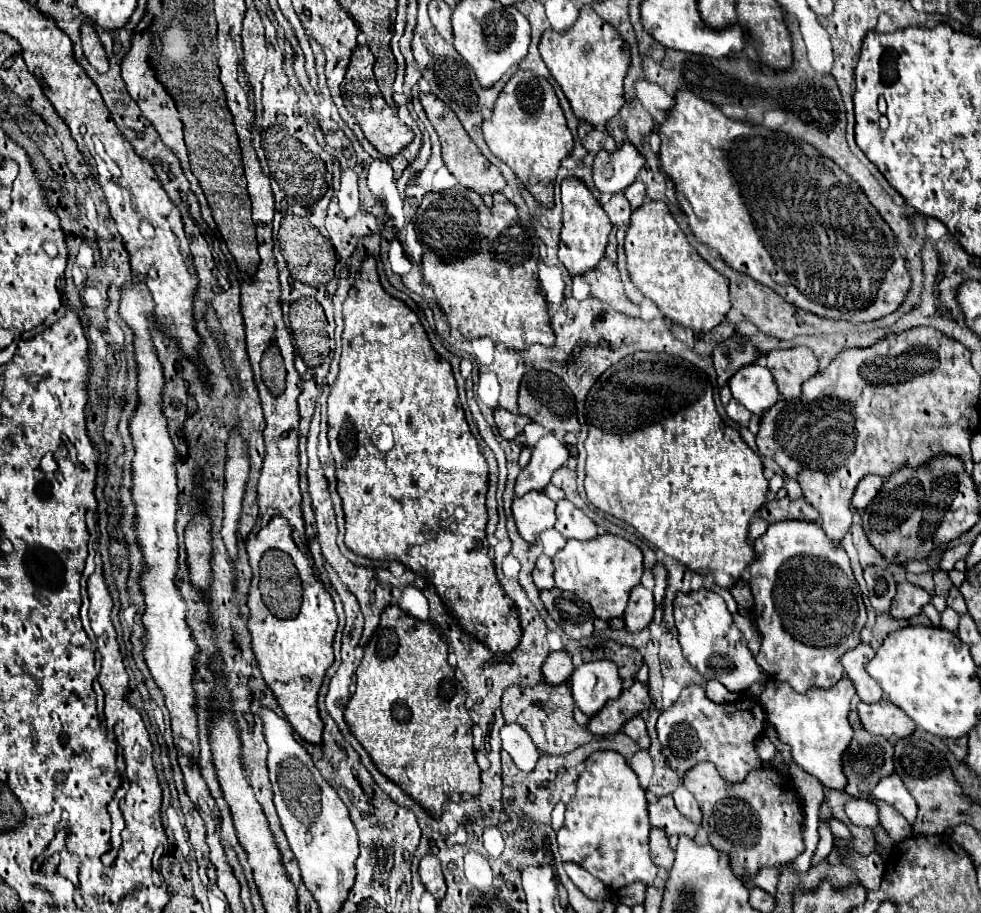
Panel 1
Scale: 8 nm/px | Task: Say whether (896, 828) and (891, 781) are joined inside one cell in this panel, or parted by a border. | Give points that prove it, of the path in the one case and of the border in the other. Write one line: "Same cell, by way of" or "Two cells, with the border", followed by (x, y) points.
Two cells, with the border (881, 800), (888, 803), (888, 805), (892, 805), (893, 808), (896, 808), (906, 818), (906, 821), (908, 821), (909, 824), (912, 824)

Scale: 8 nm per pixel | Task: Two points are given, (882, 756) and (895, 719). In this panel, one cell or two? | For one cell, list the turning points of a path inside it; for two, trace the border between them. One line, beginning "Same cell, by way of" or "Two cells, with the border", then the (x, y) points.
Two cells, with the border (857, 707), (857, 712), (860, 721), (862, 722), (864, 729), (868, 730), (868, 733), (875, 734), (875, 736), (882, 736), (886, 739), (894, 741)

